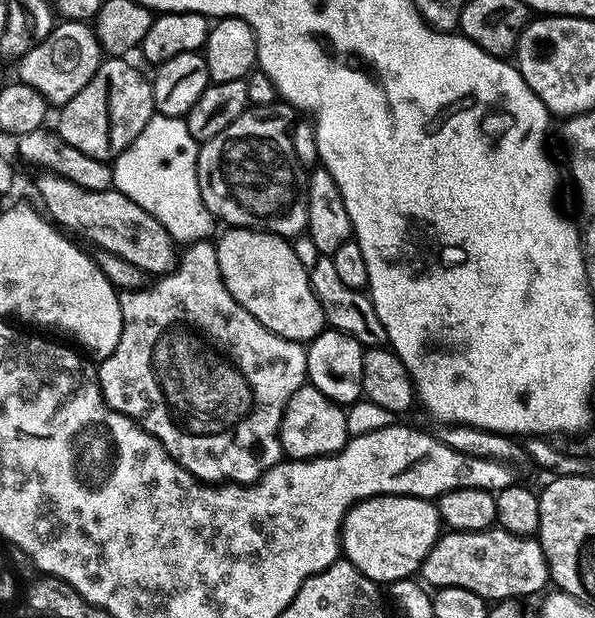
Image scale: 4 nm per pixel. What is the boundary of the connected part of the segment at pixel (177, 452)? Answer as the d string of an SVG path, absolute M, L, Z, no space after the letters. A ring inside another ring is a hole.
M213 242L192 243L183 251L186 252L183 255L181 252L176 266L167 271L165 275L155 278L151 287L142 285L137 289L118 291L120 317L122 318L120 341L116 341L116 349L112 349L108 358L101 360L96 367L102 399L111 409L128 416L142 430L152 437L156 437L156 441L160 441L160 445L177 461L178 465L199 481L211 485L257 483L268 469L283 462L282 439L278 434L284 417L284 409L288 405L292 393L296 393L296 389L300 389L307 382L306 347L264 329L264 325L260 325L260 321L256 321L256 317L252 317L252 313L248 313L248 309L244 309L244 305L240 305L236 301L236 297L232 297L232 293L228 293L228 289L224 285L224 277L220 273L218 249Z

